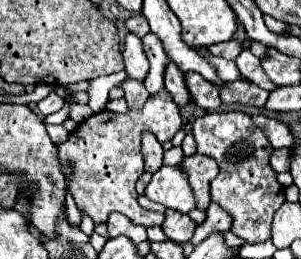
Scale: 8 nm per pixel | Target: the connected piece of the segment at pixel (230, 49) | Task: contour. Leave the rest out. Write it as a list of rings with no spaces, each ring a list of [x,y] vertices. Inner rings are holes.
[[[238,23],[238,29],[236,29],[236,39],[230,39],[230,41],[226,41],[226,43],[216,43],[216,45],[210,45],[208,49],[210,49],[210,53],[220,55],[220,57],[224,57],[224,59],[236,59],[236,57],[240,55],[240,51],[242,51],[244,37],[246,37],[244,27]]]

